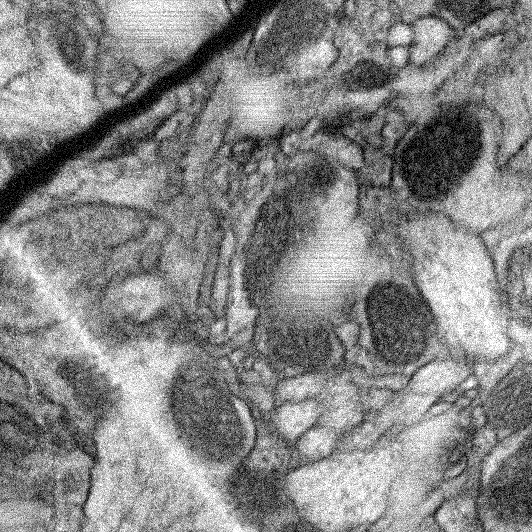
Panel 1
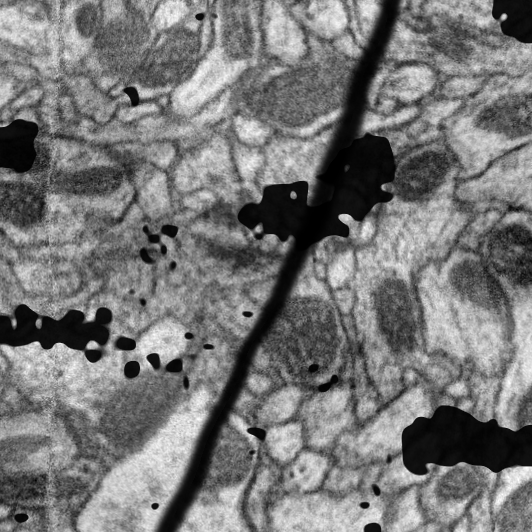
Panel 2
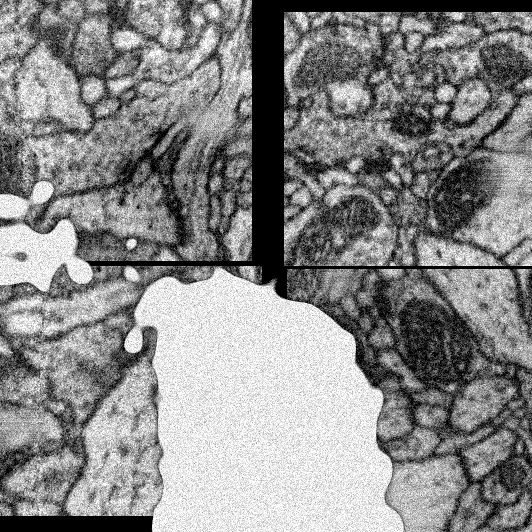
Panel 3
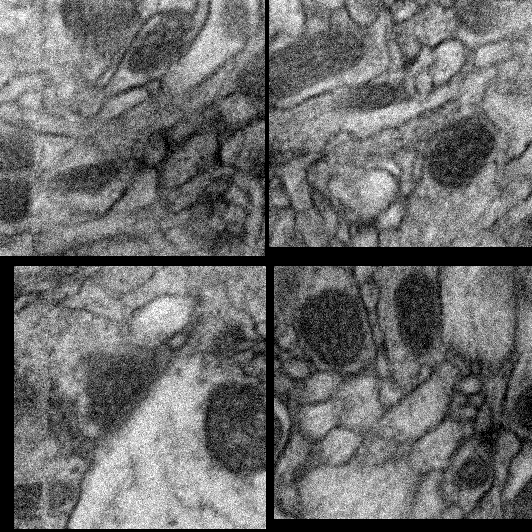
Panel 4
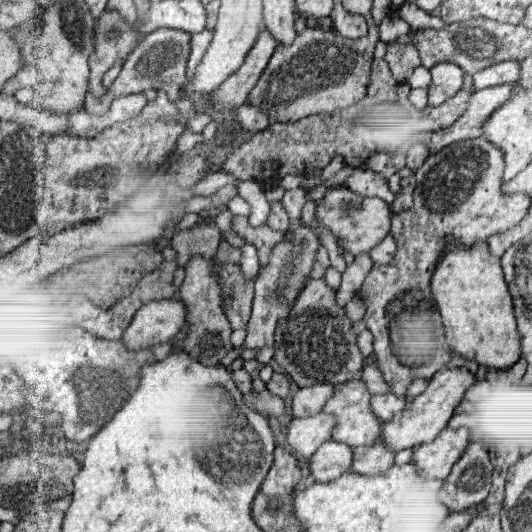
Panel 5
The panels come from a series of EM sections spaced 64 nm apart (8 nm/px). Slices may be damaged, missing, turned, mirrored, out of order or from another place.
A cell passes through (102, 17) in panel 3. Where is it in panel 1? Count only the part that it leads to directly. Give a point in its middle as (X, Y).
(124, 79)

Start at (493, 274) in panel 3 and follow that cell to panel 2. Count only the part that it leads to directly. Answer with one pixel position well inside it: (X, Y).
(463, 316)

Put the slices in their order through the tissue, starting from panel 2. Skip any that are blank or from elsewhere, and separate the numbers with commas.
2, 4, 5, 1, 3

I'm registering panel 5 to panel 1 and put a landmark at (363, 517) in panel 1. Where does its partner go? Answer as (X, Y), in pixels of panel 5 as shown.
(386, 531)

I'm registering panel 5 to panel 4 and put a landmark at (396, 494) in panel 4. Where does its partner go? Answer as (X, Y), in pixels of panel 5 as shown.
(387, 510)

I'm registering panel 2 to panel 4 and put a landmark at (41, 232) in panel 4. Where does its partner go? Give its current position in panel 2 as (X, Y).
(58, 243)

